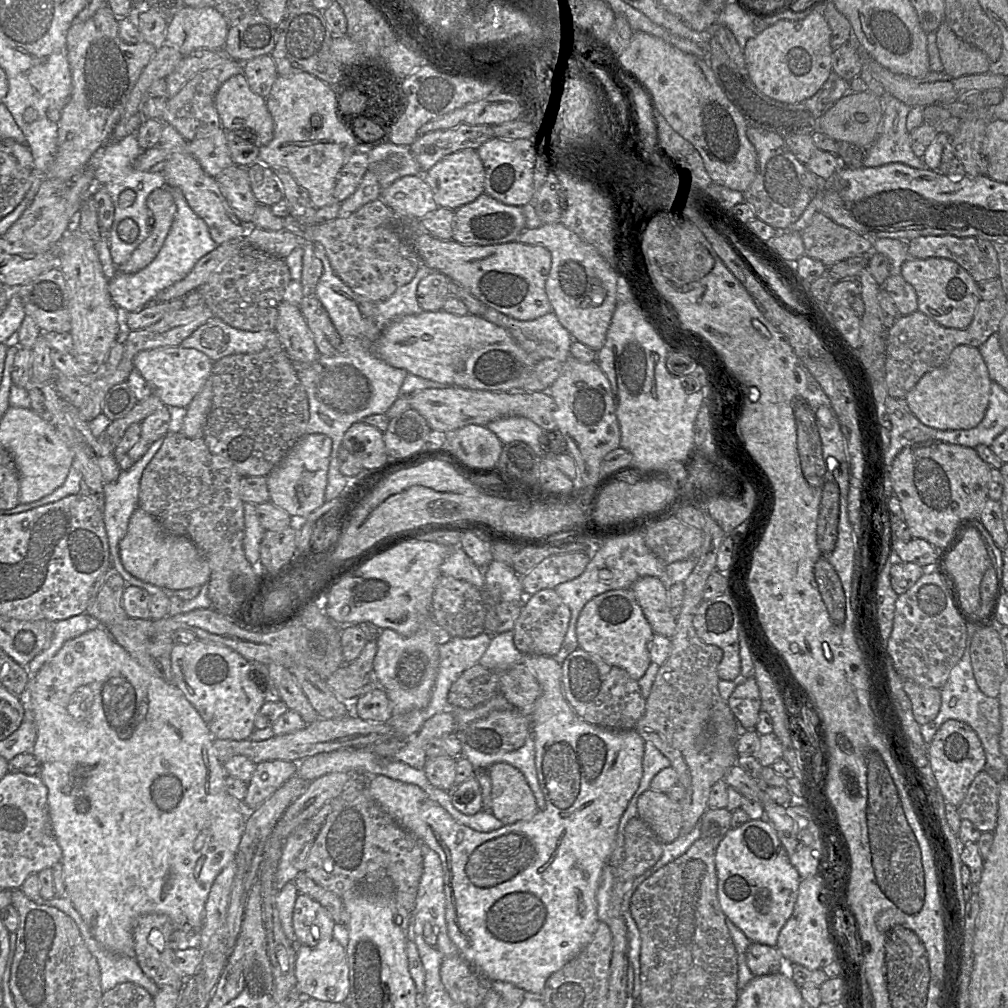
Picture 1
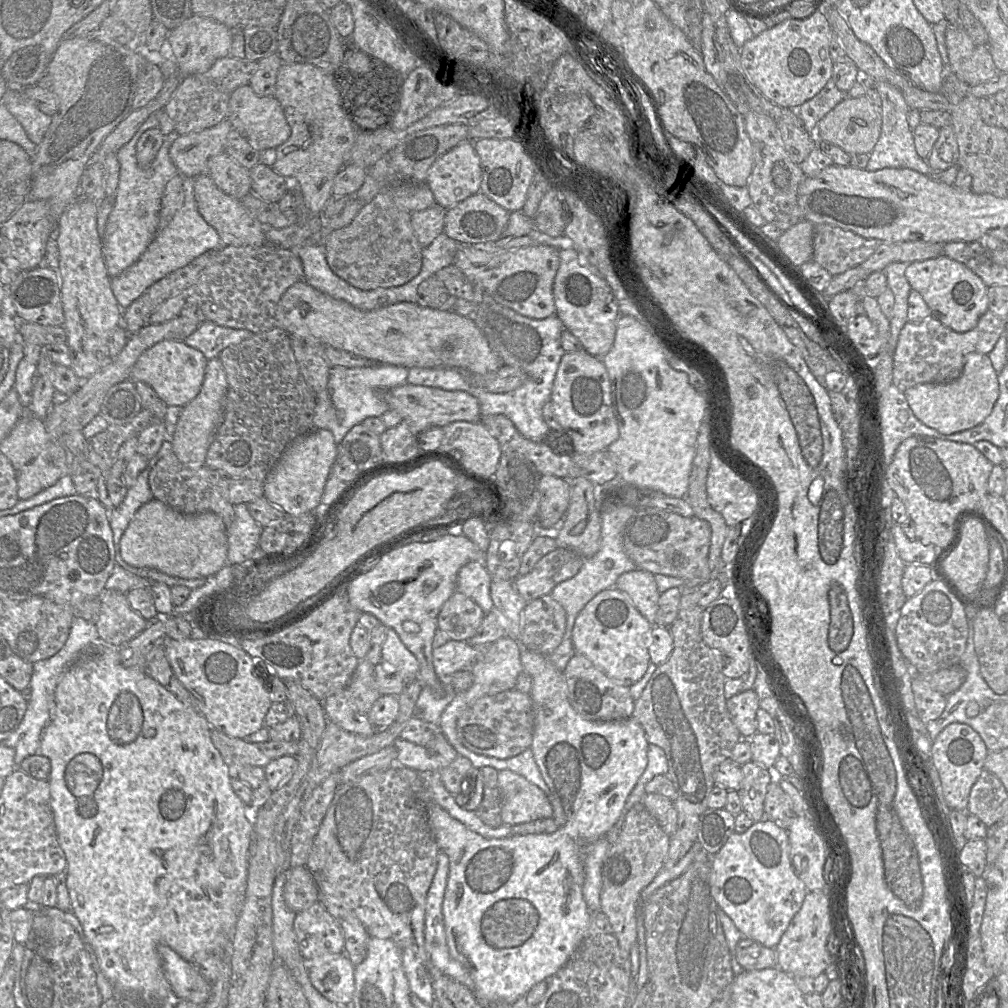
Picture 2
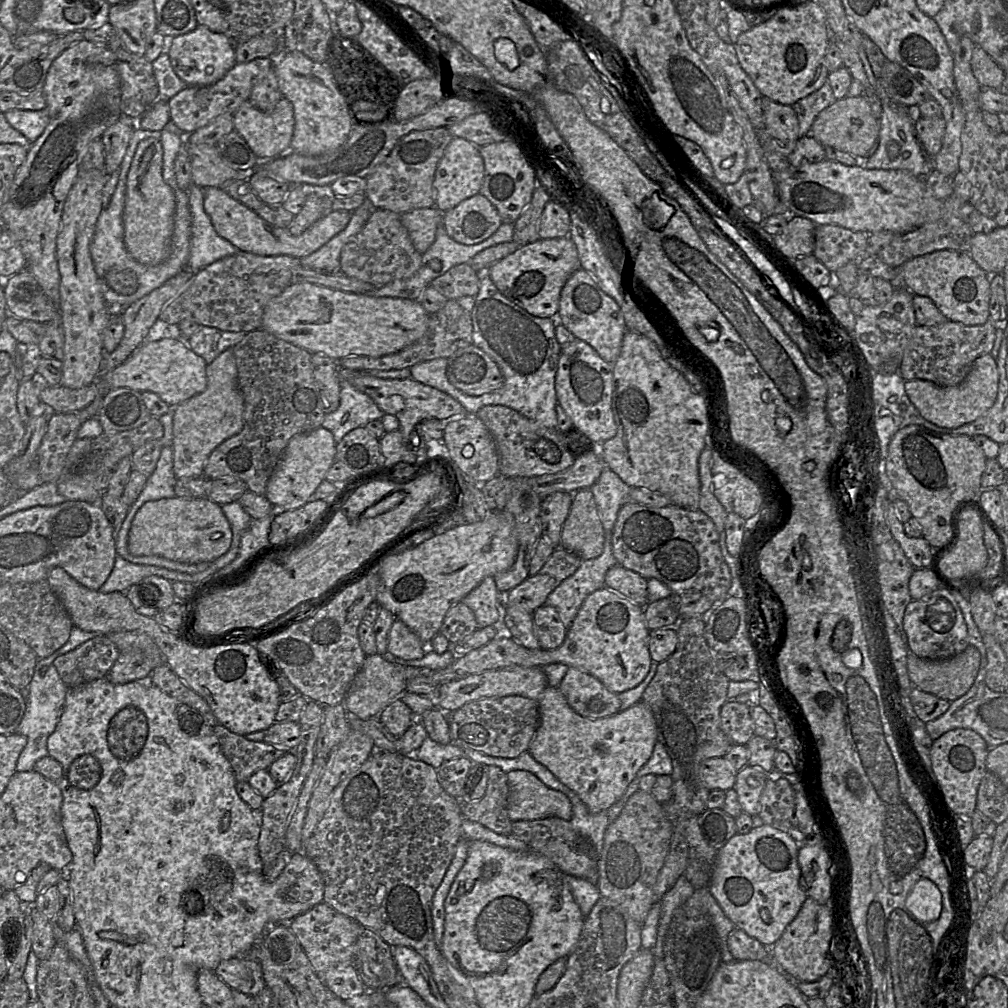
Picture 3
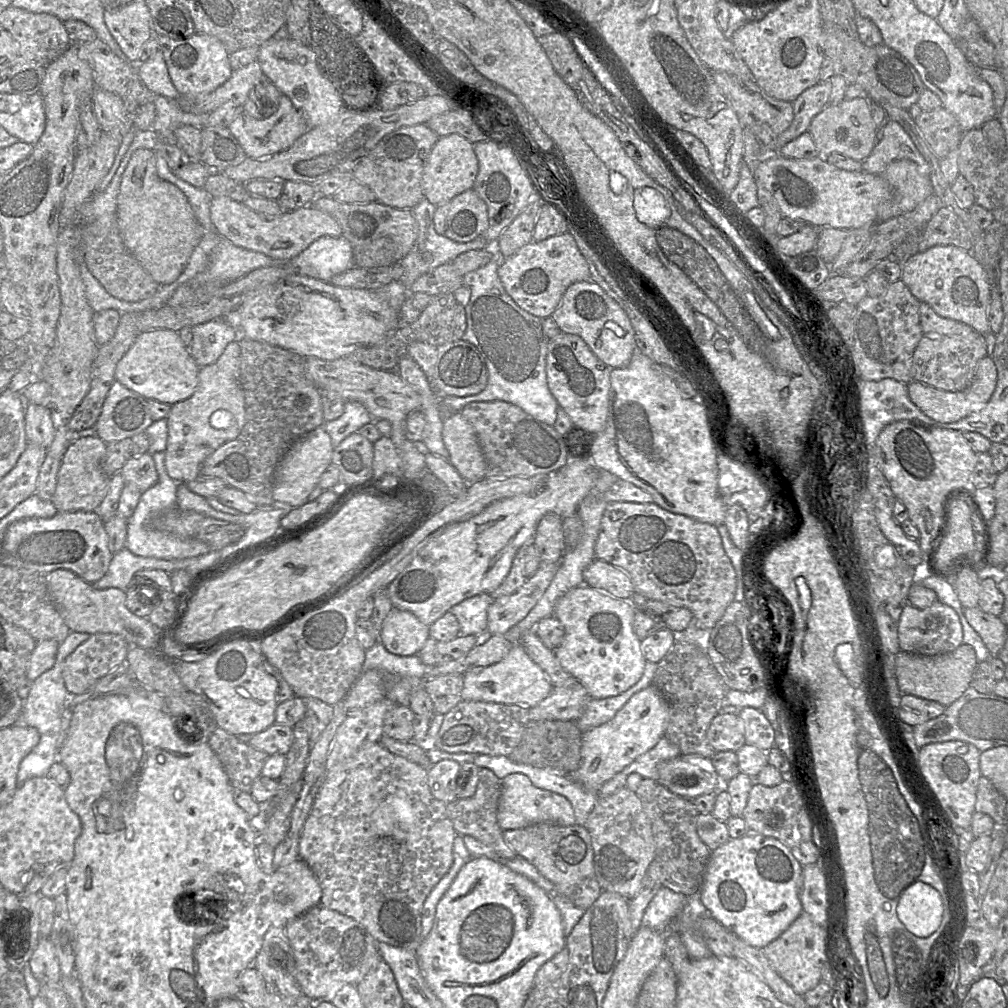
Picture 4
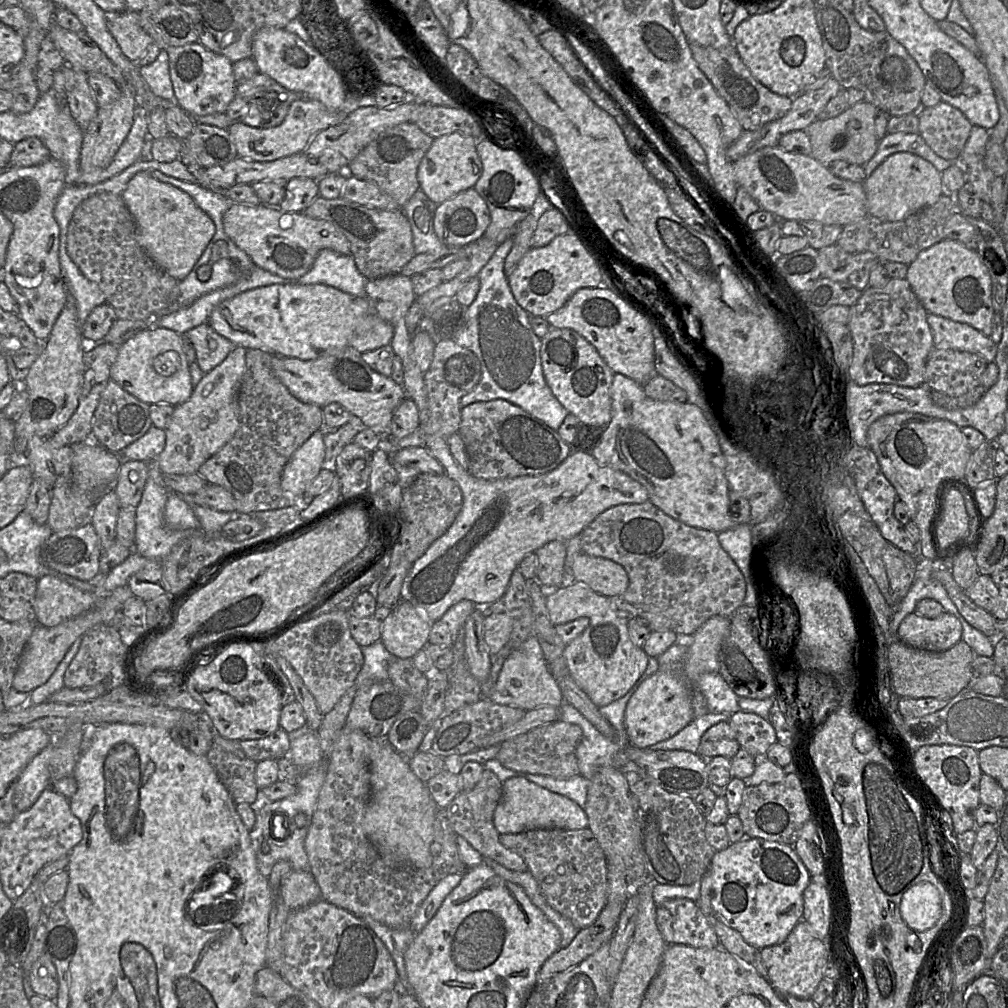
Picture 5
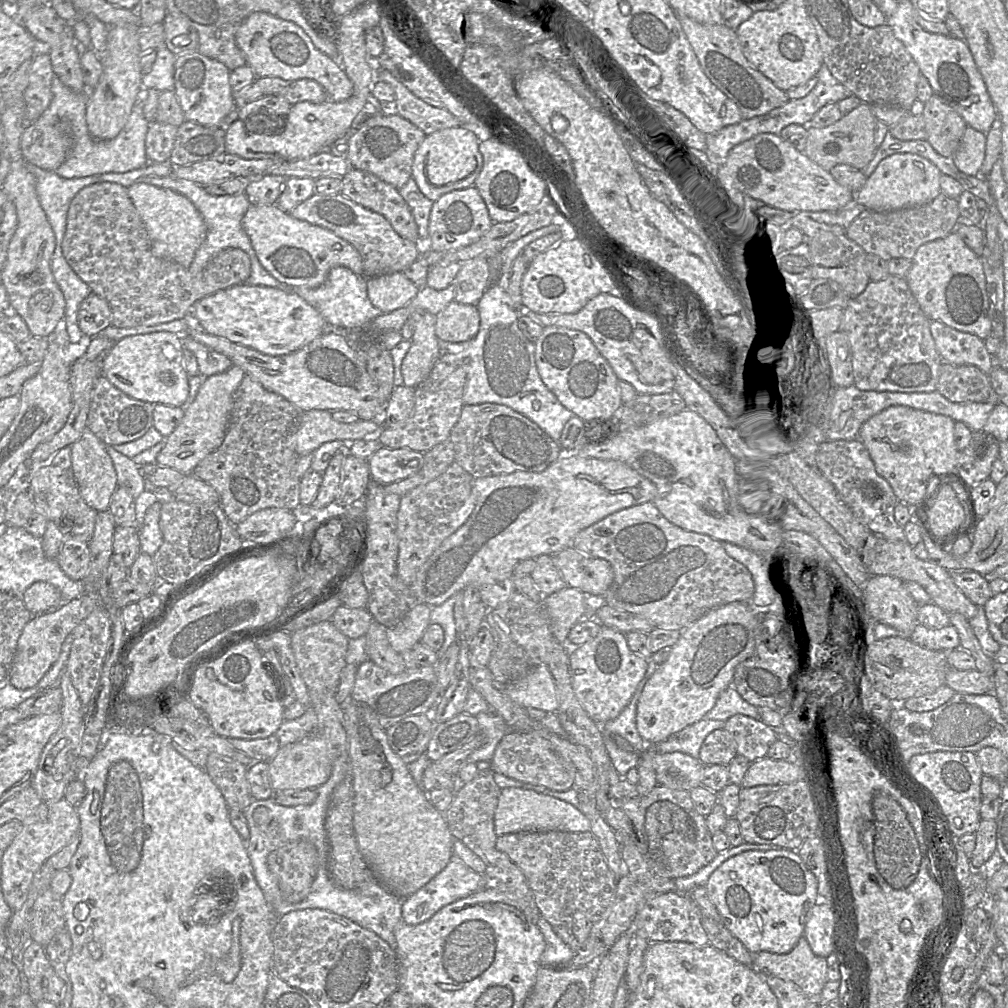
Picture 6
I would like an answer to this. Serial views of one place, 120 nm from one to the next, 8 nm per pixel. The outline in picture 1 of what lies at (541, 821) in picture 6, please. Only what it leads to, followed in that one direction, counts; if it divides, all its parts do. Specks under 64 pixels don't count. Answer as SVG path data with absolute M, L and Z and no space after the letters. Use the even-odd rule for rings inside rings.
M507 763L488 768L492 783L490 812L504 825L529 820L540 810L524 775Z

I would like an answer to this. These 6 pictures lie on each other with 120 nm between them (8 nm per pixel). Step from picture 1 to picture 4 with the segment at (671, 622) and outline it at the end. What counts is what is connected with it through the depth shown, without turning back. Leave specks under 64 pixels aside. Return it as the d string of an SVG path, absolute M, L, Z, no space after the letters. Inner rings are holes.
M595 559L583 571L584 584L618 599L631 600L634 586L629 575L620 568Z

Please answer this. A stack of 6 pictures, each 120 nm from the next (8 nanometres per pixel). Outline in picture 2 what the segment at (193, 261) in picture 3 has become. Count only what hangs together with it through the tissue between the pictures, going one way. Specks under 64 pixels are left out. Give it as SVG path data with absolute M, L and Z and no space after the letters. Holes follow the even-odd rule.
M182 176L185 193L184 203L172 221L160 230L141 257L120 274L112 277L111 288L121 309L129 307L155 282L176 271L201 254L223 247L217 231L210 226L198 211L194 196L193 177Z

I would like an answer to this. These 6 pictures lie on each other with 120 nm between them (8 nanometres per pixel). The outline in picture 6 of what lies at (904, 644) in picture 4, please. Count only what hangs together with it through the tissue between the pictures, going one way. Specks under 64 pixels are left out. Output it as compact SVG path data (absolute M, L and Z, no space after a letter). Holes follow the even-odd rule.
M917 624L909 639L928 650L951 651L961 648L958 632L951 624L940 629L931 629Z

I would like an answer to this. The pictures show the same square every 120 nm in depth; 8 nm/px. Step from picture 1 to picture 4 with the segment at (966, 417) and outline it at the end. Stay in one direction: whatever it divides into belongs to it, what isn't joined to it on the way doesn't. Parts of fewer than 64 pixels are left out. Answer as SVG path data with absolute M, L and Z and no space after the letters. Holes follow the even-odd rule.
M985 356L977 364L973 382L963 391L944 391L920 381L912 381L907 384L908 394L911 401L931 419L940 423L957 422L986 406L996 388L997 376L993 358Z

